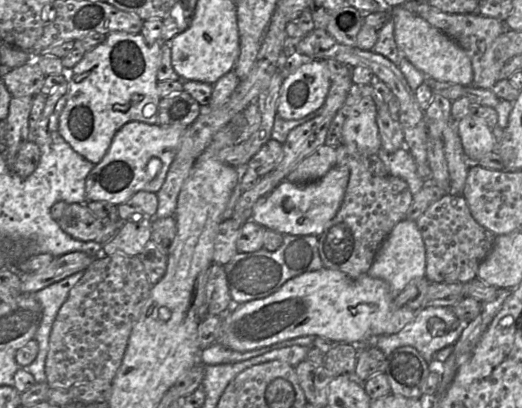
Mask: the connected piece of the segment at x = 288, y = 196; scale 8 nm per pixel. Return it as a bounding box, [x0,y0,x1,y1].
[251,165,349,237]

